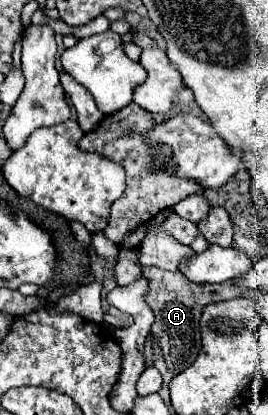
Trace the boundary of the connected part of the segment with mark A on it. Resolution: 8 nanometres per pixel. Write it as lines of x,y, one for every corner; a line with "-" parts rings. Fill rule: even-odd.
145,267
143,277
149,281
149,291
147,291
147,305
155,313
155,321
151,325
151,333
159,337
161,341
161,351
163,359
173,375
179,375
183,369
187,369
199,355
201,351
201,333
199,333
199,317
205,305
215,301
225,301
231,297
241,295
239,289
231,289
227,293
225,285
195,285
187,281
179,271
165,271
159,267

